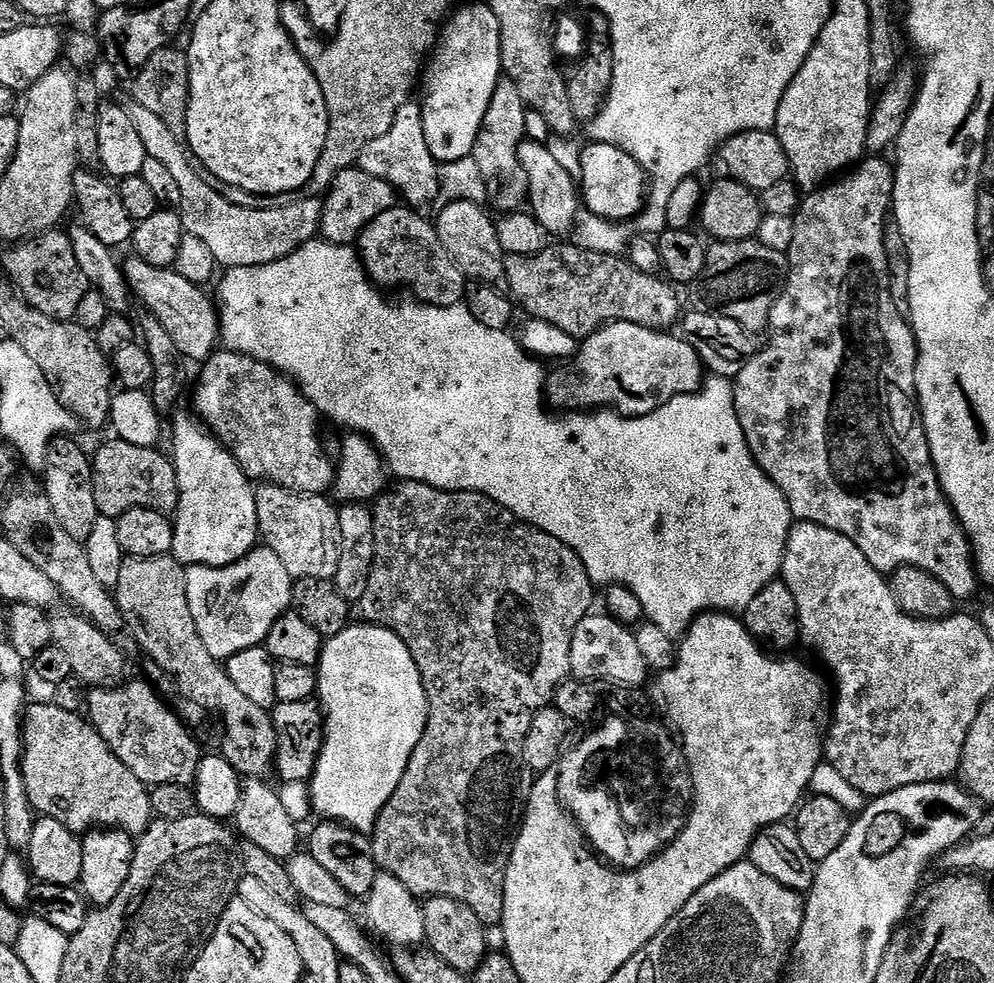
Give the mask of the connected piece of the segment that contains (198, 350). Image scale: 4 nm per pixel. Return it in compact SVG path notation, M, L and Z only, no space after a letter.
M139 258L124 260L122 271L128 280L133 297L136 296L156 315L155 323L168 331L174 338L174 346L178 346L181 357L185 361L203 362L217 351L222 340L220 317L217 305L204 293L201 285L182 278L182 274L172 268L155 268L150 262Z

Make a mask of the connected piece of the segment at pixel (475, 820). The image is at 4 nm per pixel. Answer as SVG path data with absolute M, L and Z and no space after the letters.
M405 480L397 483L395 486L397 488L389 487L387 490L381 492L374 501L374 507L372 508L372 517L374 518L374 566L370 574L370 586L366 586L366 594L362 594L362 598L355 601L354 612L355 615L356 612L360 615L357 617L363 623L376 624L380 628L389 628L391 632L401 636L404 643L407 644L410 654L418 666L420 677L426 690L426 698L428 699L428 725L424 731L422 742L418 742L414 754L410 758L406 774L402 774L402 782L398 782L398 790L394 790L390 802L386 802L382 814L376 819L376 827L370 836L372 853L376 859L377 869L389 872L390 875L398 878L402 882L402 886L406 886L406 890L410 890L416 897L445 896L446 898L454 898L458 902L470 906L470 910L474 910L474 914L478 914L478 918L485 926L492 926L492 924L499 925L504 918L504 883L506 882L506 870L508 869L508 863L516 845L516 835L519 834L520 825L524 822L524 810L526 807L526 783L524 784L524 779L530 776L528 763L524 761L524 743L526 742L526 736L530 734L530 726L534 722L534 718L543 708L549 707L553 703L557 687L569 679L572 671L572 667L570 666L570 642L574 638L574 630L578 630L578 622L582 622L593 611L592 591L594 591L594 585L592 579L586 574L586 566L582 566L580 555L570 546L558 542L558 538L554 538L550 534L538 530L534 525L526 523L525 520L519 520L513 512L506 510L498 502L490 499L489 496L482 495L481 492L443 492L434 486L423 484L422 482L414 482L413 480Z

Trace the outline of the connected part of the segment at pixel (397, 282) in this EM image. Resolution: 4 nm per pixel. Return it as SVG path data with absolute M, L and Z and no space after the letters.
M397 206L378 214L360 234L358 255L368 279L381 289L409 288L419 303L449 308L465 299L466 277L450 254L446 254L435 223L420 216L423 215L419 211L408 206Z

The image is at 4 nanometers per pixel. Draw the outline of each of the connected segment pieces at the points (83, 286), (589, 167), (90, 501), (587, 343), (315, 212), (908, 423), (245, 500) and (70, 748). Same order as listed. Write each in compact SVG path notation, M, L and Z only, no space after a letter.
M60 230L43 233L31 240L17 243L4 256L3 275L11 280L18 289L19 295L42 314L56 320L71 321L78 310L78 302L90 291L90 285L78 266L78 258L74 258L73 237L63 236Z
M588 142L580 156L578 184L582 189L582 200L587 211L603 220L628 222L643 211L648 193L648 179L640 163L626 150L609 144Z
M57 438L48 448L48 458L42 469L44 484L42 490L50 498L50 506L54 506L54 514L58 514L58 522L62 522L62 530L70 534L70 538L85 542L94 531L94 524L100 518L98 502L94 502L92 489L92 461L89 453L80 449L76 438Z
M615 320L592 336L583 337L575 356L561 363L557 372L547 373L547 407L560 414L608 409L622 416L645 416L676 396L700 391L706 379L700 356L687 340L668 335L672 334Z
M162 137L156 148L155 159L161 160L180 183L182 202L178 208L182 213L185 233L194 238L202 238L202 242L210 246L210 254L214 254L217 265L230 269L278 262L303 244L317 239L320 219L324 217L324 205L319 199L300 198L297 204L284 204L281 208L247 208L246 205L235 204L222 193L215 192L211 183L203 184L196 177L197 169L186 155L185 149L176 148L170 137Z
M884 158L868 159L861 159L855 170L849 171L847 175L840 178L845 178L845 180L837 179L835 182L825 183L819 190L809 191L803 197L794 217L794 242L786 253L786 279L768 319L768 328L770 333L772 332L772 337L768 340L768 348L761 347L754 359L746 362L746 366L742 366L742 370L734 377L732 385L734 406L738 414L738 422L746 434L746 442L750 446L752 456L758 462L760 469L772 479L774 486L778 486L778 490L782 490L793 517L797 521L826 526L830 530L856 541L858 550L862 550L862 554L866 554L870 566L874 566L879 572L891 574L905 566L926 570L931 576L938 578L938 582L947 586L953 600L963 602L975 594L976 584L978 585L972 544L968 540L968 535L964 533L964 527L960 525L955 510L952 509L947 496L944 495L930 454L924 421L918 418L918 404L914 399L916 357L918 355L916 335L912 333L911 323L895 310L894 301L890 296L883 232L885 225L890 220L896 174L893 165L889 161L887 164Z
M191 413L180 414L175 418L172 440L171 455L179 482L180 500L174 518L175 536L171 555L188 568L204 564L211 568L221 568L240 561L257 547L260 540L257 518L258 496L257 493L254 494L253 483L238 466L229 449Z
M56 704L27 705L24 714L24 761L28 797L41 817L49 816L71 832L119 830L139 837L154 819L152 793L115 754L83 715Z

